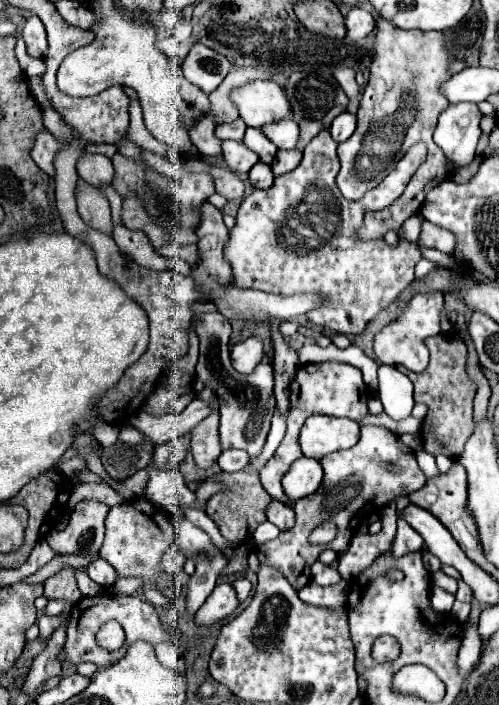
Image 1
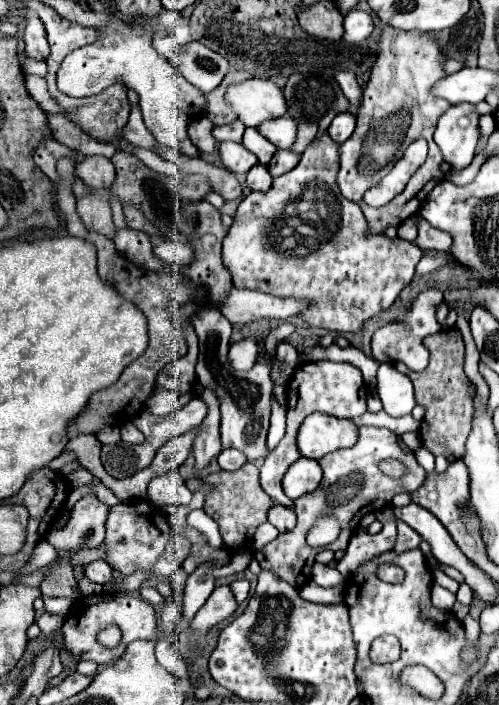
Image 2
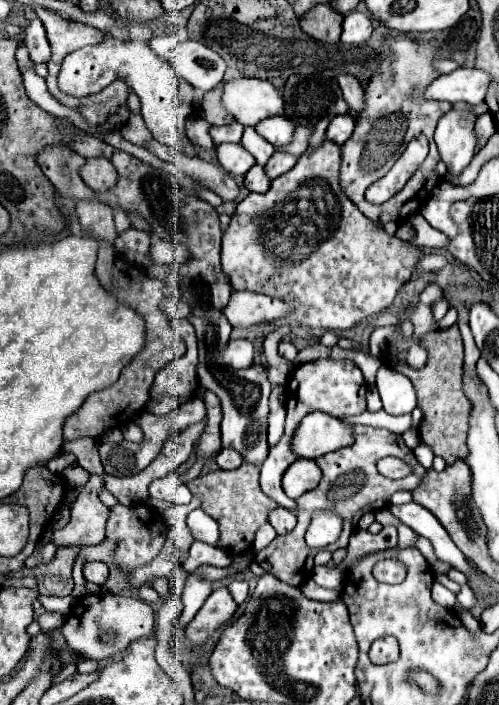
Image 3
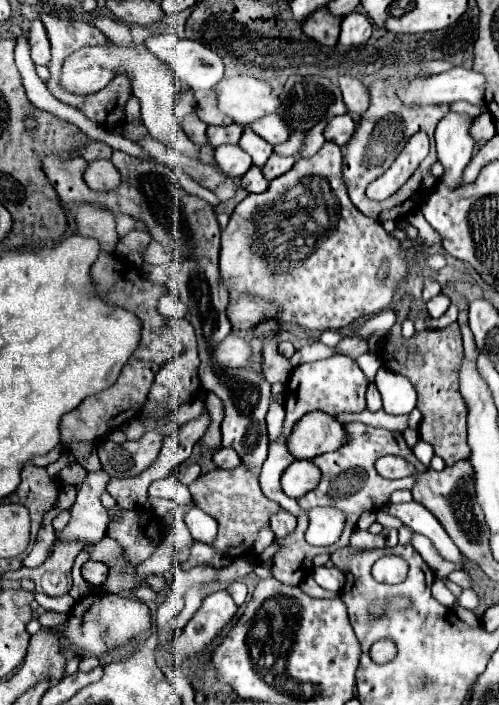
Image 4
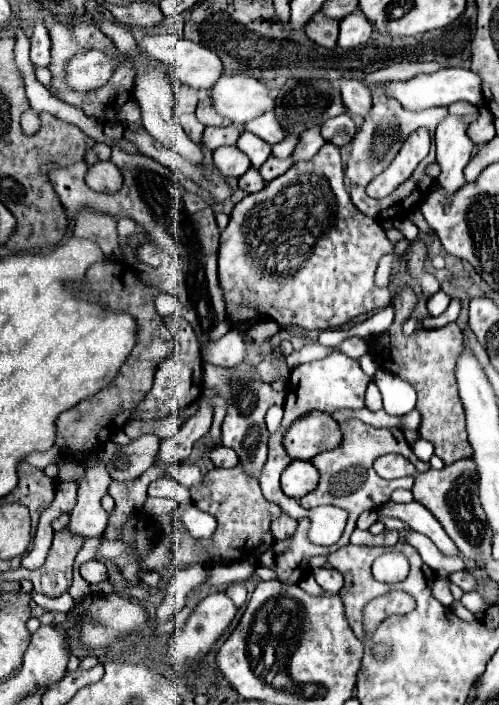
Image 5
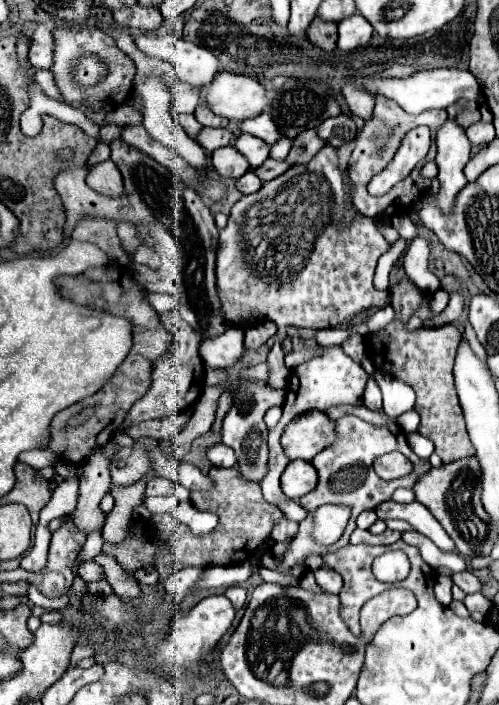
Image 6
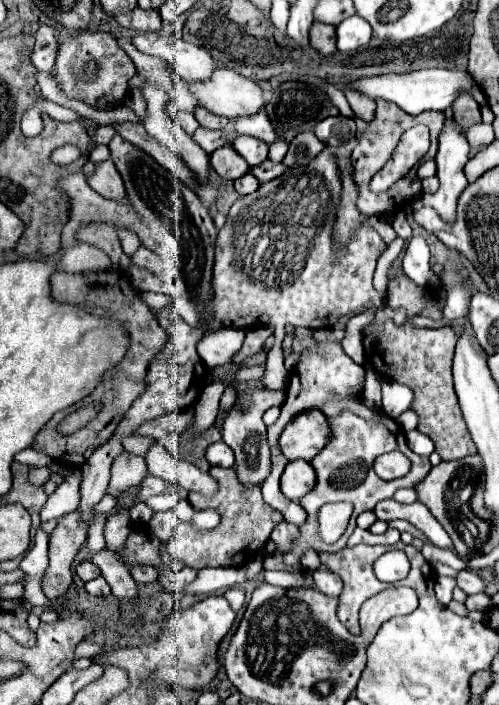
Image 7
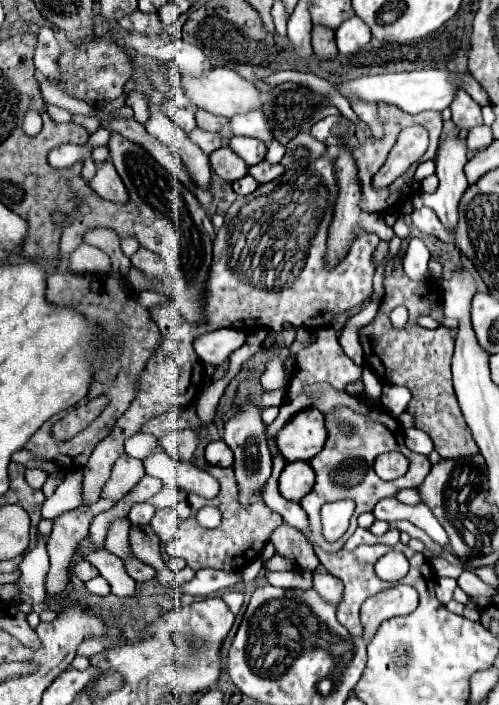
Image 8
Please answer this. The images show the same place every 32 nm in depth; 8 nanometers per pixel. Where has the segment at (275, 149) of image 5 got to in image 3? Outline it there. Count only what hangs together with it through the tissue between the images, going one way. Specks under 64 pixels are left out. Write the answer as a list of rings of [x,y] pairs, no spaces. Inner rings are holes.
[[[300,126],[296,128],[294,136],[292,136],[292,144],[286,144],[284,148],[276,148],[280,152],[288,152],[288,154],[294,154],[294,156],[302,156],[308,148],[308,138],[312,134],[312,128],[306,128],[306,126]]]

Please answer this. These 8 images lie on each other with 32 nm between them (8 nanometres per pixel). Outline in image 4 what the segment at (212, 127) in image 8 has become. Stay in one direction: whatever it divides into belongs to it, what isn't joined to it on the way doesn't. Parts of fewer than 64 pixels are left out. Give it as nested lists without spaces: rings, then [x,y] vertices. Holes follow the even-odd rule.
[[[208,92],[206,96],[202,96],[198,100],[196,114],[208,126],[222,126],[224,120],[226,120],[226,116],[216,108],[216,96],[214,96],[214,92]]]

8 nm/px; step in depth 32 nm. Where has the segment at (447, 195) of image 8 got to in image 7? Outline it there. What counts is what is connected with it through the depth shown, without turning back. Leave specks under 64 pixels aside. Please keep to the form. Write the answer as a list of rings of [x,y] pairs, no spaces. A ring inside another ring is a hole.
[[[448,126],[442,130],[440,134],[440,146],[438,146],[438,154],[436,154],[436,176],[440,178],[440,188],[434,194],[422,194],[420,198],[416,198],[412,202],[414,211],[419,210],[422,206],[432,206],[446,222],[454,222],[456,220],[456,202],[460,198],[460,194],[464,192],[464,188],[468,186],[468,180],[464,176],[464,164],[468,162],[468,140],[466,136],[462,136],[462,130],[456,126]]]

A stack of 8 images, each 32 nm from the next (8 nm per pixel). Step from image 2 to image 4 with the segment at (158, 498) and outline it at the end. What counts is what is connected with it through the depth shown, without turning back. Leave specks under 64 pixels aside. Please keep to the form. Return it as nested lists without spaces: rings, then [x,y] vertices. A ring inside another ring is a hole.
[[[172,474],[166,476],[166,478],[162,478],[162,480],[152,482],[148,494],[154,496],[154,498],[170,498],[170,500],[174,500],[180,506],[190,504],[190,492],[188,492],[188,488],[184,484],[180,484],[176,480],[176,476],[172,476]]]

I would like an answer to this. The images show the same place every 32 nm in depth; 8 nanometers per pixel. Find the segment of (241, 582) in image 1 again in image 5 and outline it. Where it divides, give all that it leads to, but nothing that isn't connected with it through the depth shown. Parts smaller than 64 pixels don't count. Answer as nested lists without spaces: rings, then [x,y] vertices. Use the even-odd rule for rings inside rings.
[[[232,584],[226,588],[226,596],[232,598],[232,602],[240,608],[246,602],[246,588],[242,584]]]

